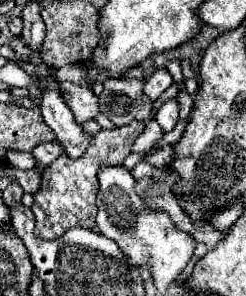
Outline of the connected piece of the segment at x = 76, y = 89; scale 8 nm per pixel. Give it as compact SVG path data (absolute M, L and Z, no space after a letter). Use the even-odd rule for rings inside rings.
M66 81L66 83L60 83L60 91L62 91L66 105L72 109L76 123L84 123L86 119L94 119L100 113L98 111L98 97L92 93L90 87Z

